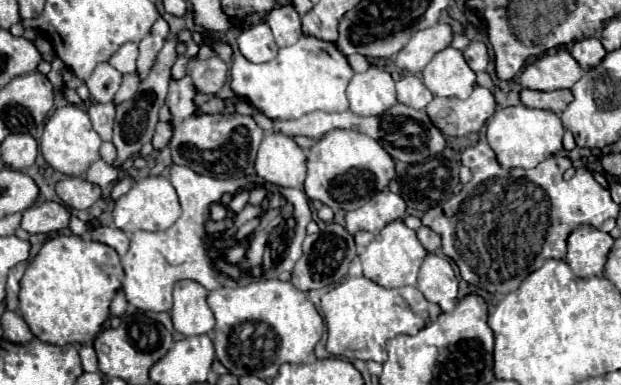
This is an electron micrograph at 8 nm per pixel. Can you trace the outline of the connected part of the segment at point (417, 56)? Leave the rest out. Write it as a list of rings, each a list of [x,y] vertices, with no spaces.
[[[434,25],[424,31],[418,31],[406,45],[404,49],[396,55],[396,67],[400,71],[408,71],[412,75],[418,75],[430,61],[432,57],[446,49],[452,41],[452,31],[450,25]]]

